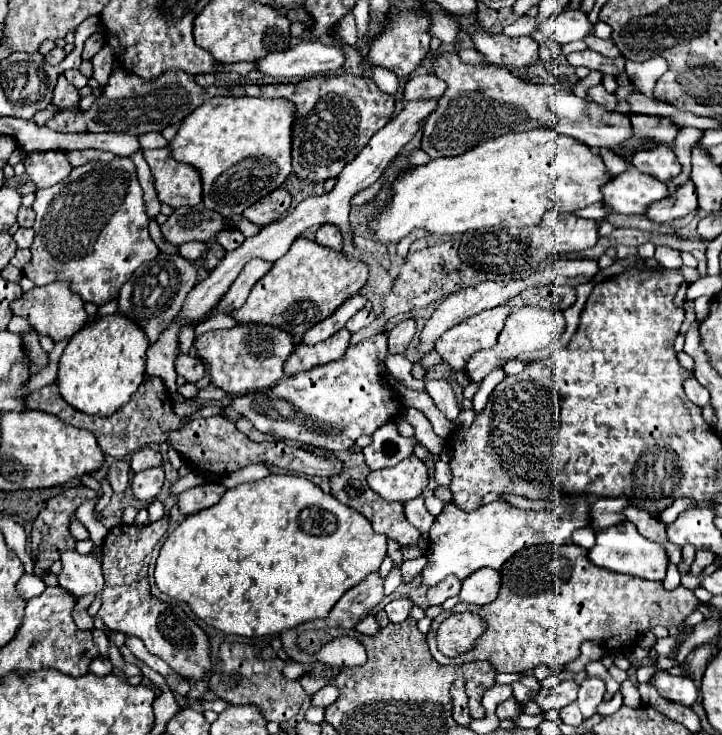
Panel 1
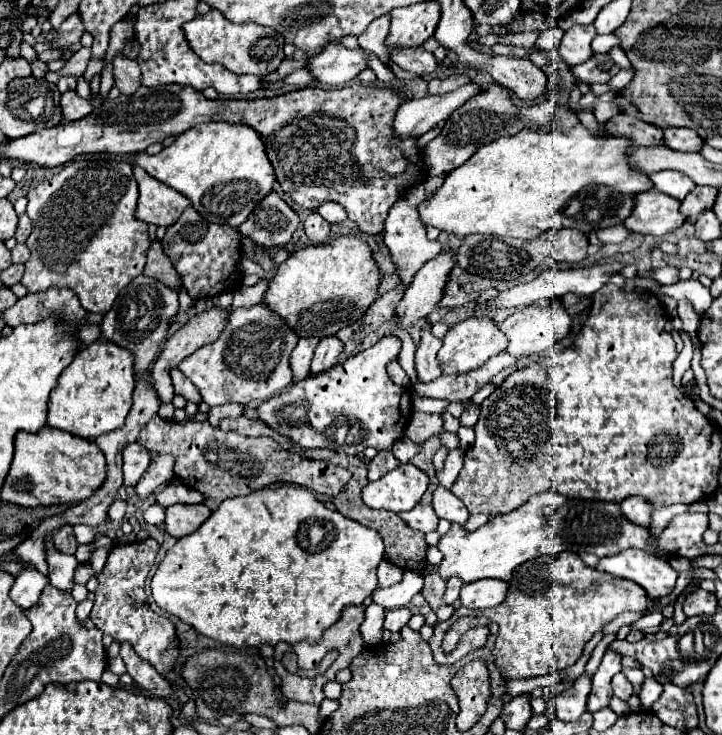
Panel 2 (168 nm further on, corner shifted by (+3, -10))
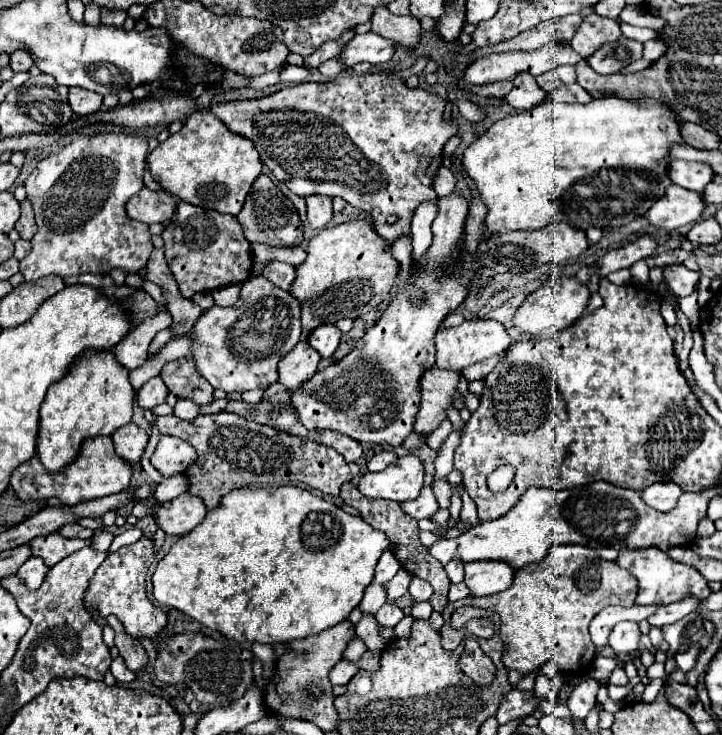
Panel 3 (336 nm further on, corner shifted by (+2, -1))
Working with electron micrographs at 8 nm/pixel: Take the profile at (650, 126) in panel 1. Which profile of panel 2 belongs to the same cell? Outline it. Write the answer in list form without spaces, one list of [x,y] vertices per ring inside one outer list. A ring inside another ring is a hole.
[[[665,128],[663,144],[673,150],[681,150],[681,152],[699,152],[703,138],[687,128]]]

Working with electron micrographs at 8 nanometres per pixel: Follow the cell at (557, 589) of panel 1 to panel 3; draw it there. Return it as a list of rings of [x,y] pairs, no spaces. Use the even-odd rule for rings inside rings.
[[[558,545],[550,548],[548,555],[538,565],[518,569],[512,585],[506,591],[486,597],[468,595],[466,599],[448,603],[442,611],[442,646],[451,651],[466,639],[466,635],[476,639],[490,639],[494,635],[492,619],[472,619],[462,629],[452,629],[452,611],[472,605],[500,615],[504,641],[502,663],[508,669],[516,669],[518,673],[526,675],[536,671],[546,661],[556,661],[562,673],[586,675],[596,655],[596,647],[588,633],[588,623],[608,605],[632,607],[636,591],[638,585],[634,577],[612,561],[602,561],[594,549],[585,545]]]

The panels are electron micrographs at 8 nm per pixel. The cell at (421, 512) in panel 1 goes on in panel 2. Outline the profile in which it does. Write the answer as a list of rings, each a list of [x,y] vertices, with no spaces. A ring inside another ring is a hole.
[[[417,504],[413,510],[409,512],[401,512],[399,514],[403,518],[403,522],[407,522],[407,526],[415,528],[415,530],[421,530],[421,532],[431,532],[437,528],[437,514],[431,506],[425,506],[425,504]]]

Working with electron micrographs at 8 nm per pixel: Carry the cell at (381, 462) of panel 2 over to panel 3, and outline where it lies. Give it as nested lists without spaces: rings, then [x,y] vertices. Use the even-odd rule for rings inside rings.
[[[382,451],[376,453],[370,461],[368,461],[368,471],[382,471],[386,469],[390,463],[394,463],[398,459],[398,455],[394,451]]]

